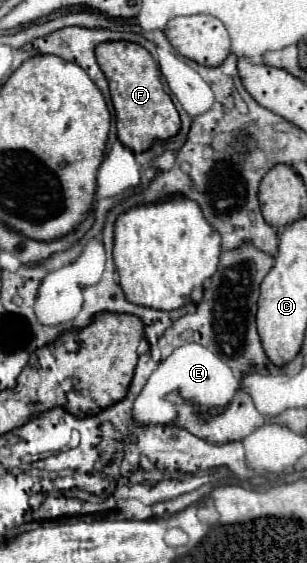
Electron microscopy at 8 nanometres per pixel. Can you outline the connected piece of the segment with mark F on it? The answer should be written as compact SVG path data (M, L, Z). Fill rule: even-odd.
M105 41L95 47L95 57L109 81L117 137L123 145L139 153L147 149L155 139L167 139L179 131L179 113L161 85L157 61L145 47L129 41Z

